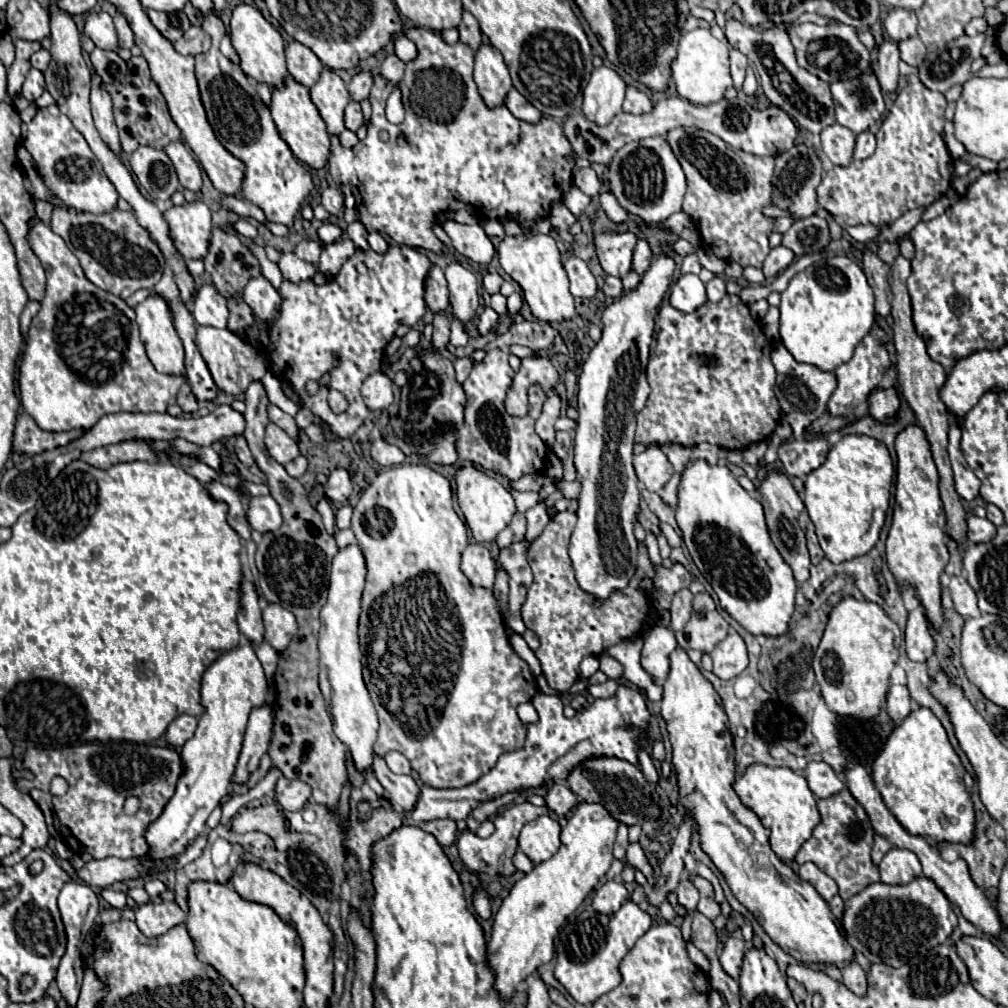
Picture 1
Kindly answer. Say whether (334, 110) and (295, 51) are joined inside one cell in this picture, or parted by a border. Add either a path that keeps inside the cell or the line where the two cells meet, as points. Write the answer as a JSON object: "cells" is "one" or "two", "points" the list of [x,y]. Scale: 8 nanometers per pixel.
{"cells":"two","points":[[309,88],[312,87],[314,83],[318,82],[320,73],[323,71],[324,67]]}

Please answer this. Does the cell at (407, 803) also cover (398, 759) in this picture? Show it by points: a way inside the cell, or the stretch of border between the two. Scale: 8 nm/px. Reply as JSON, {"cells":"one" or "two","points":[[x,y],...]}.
{"cells":"two","points":[[382,755],[383,758],[386,760],[386,763],[388,764],[390,771],[393,771],[397,774],[414,775]]}

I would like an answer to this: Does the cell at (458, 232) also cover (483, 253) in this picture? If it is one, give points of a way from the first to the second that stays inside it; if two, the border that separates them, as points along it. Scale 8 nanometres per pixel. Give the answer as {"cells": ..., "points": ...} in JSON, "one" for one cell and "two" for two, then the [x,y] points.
{"cells":"one","points":[[472,239]]}

